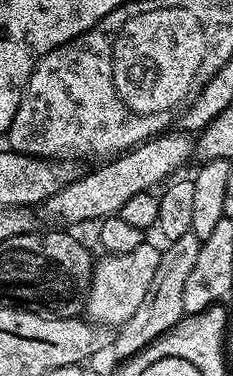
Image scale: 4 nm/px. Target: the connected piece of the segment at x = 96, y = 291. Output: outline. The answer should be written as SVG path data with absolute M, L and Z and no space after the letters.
M151 243L139 245L128 255L101 256L95 262L92 285L88 288L86 302L87 320L101 326L119 327L127 323L130 315L142 307L142 299L146 299L146 291L150 291L150 283L154 283L154 274L158 272L161 250L155 249Z

